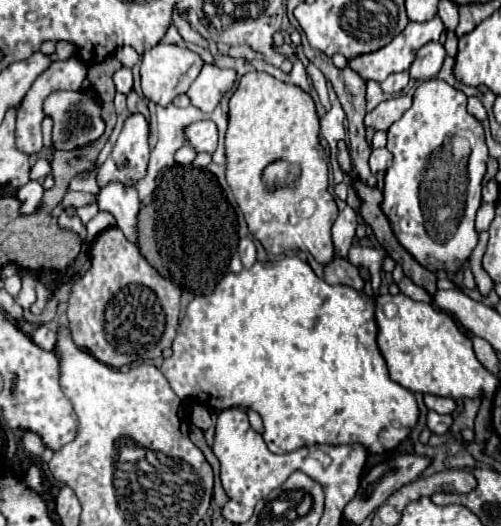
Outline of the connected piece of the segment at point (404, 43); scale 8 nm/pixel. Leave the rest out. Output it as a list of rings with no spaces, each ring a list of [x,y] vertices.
[[[433,17],[431,21],[425,21],[425,23],[409,23],[389,45],[373,51],[373,53],[363,53],[361,57],[351,57],[349,59],[349,67],[365,81],[373,79],[373,81],[385,81],[391,73],[399,73],[399,71],[407,71],[411,61],[415,59],[415,53],[421,45],[429,43],[429,41],[439,41],[441,33],[445,31],[445,25],[441,21],[441,17]]]

